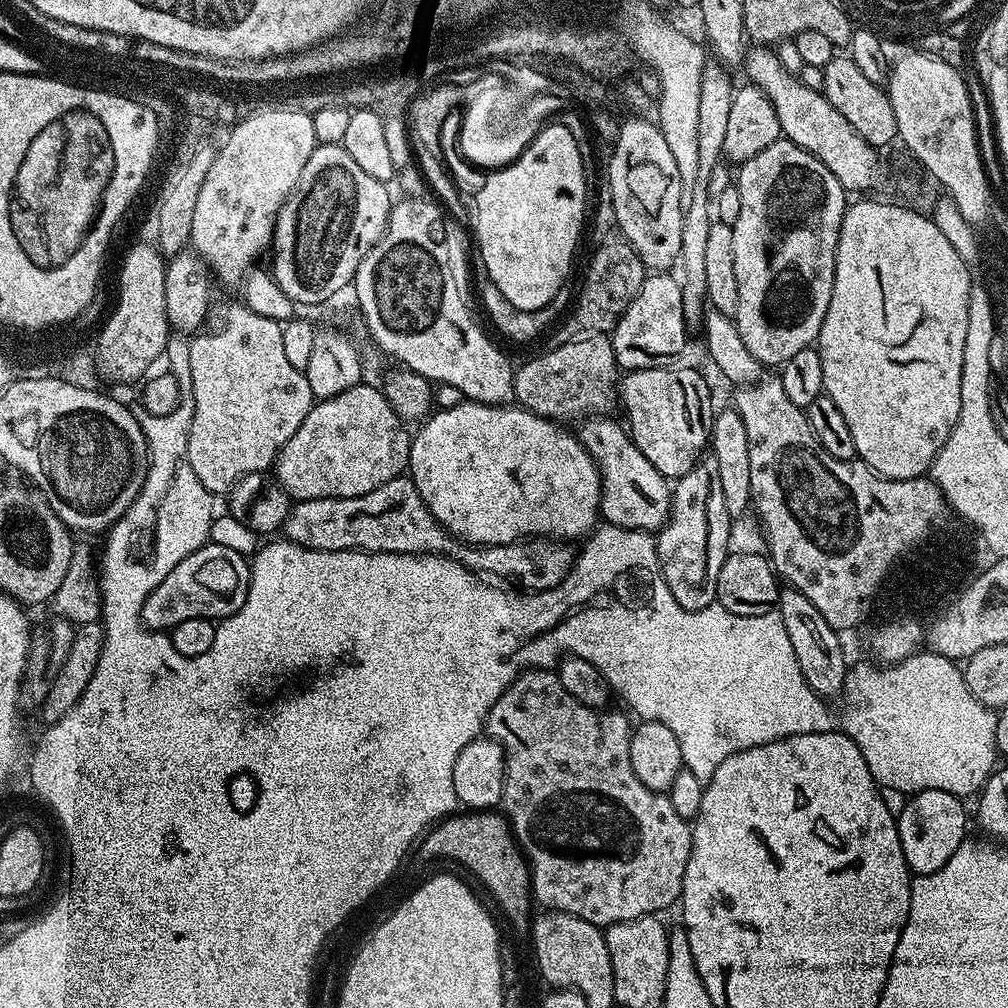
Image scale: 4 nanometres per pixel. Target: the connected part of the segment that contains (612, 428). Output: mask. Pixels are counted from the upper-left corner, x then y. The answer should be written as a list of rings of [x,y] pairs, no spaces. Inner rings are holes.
[[[592,414],[578,431],[578,439],[588,449],[596,467],[600,469],[600,516],[609,524],[616,524],[620,528],[633,528],[639,532],[655,533],[663,528],[668,521],[668,513],[672,510],[672,488],[666,477],[634,446],[632,437],[628,435],[625,425],[619,419],[611,420],[608,414]]]

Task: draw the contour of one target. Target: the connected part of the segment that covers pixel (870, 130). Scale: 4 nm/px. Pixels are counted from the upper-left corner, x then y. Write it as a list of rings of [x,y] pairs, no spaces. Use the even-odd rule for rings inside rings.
[[[833,55],[831,62],[822,70],[824,85],[822,91],[824,97],[858,130],[858,134],[873,148],[883,149],[883,144],[888,144],[891,140],[897,139],[898,121],[894,119],[894,106],[890,106],[890,98],[887,91],[881,85],[871,84],[868,79],[856,69],[856,63],[847,55]]]

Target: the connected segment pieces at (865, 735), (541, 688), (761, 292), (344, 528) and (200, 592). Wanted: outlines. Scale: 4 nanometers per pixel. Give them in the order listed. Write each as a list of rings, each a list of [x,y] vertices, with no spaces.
[[[920,650],[915,654],[907,656],[905,660],[895,661],[891,666],[876,666],[880,668],[871,668],[868,664],[860,664],[857,668],[854,666],[847,669],[847,680],[844,684],[844,692],[848,696],[848,725],[846,731],[856,745],[858,750],[862,750],[862,758],[866,758],[866,766],[870,766],[870,774],[876,779],[877,784],[893,788],[896,792],[903,794],[915,794],[922,790],[946,790],[950,794],[961,798],[968,798],[968,795],[979,793],[984,784],[992,775],[997,767],[998,753],[996,750],[996,721],[997,713],[991,708],[982,706],[964,681],[964,674],[961,665],[954,660],[948,660],[945,656],[940,656],[937,652],[931,650]]]
[[[529,668],[520,673],[512,684],[494,702],[486,721],[486,732],[491,739],[499,744],[504,752],[504,795],[502,812],[512,825],[521,852],[524,853],[532,874],[532,894],[537,905],[548,910],[574,914],[586,922],[597,926],[607,926],[626,922],[634,918],[660,914],[663,908],[681,899],[684,891],[684,875],[686,862],[692,849],[692,824],[674,810],[667,795],[655,792],[642,782],[638,782],[638,774],[634,774],[634,766],[630,766],[630,738],[632,728],[628,720],[620,712],[606,712],[599,707],[592,707],[572,697],[560,681],[555,671],[546,668]]]
[[[787,138],[778,139],[770,146],[766,146],[766,150],[743,161],[739,168],[740,176],[738,172],[734,183],[738,194],[742,194],[742,210],[738,210],[738,218],[731,224],[734,234],[734,278],[738,278],[738,310],[734,319],[742,341],[758,363],[762,366],[768,366],[768,364],[779,366],[790,358],[794,358],[794,354],[798,354],[798,350],[811,348],[819,341],[822,322],[826,318],[826,310],[830,306],[830,298],[834,290],[836,247],[846,209],[846,201],[844,202],[846,190],[840,185],[838,178],[834,178],[834,174],[830,174],[830,170],[826,170],[826,166],[822,166],[822,162],[818,162],[818,158],[814,158],[814,154],[802,150],[802,146],[798,146],[793,140]]]
[[[404,474],[370,490],[370,494],[293,503],[284,520],[282,532],[287,539],[304,548],[317,548],[327,552],[355,550],[407,556],[449,556],[481,577],[495,578],[497,581],[513,580],[517,589],[528,592],[545,592],[558,586],[568,577],[574,563],[574,552],[568,549],[571,547],[556,538],[528,538],[514,544],[483,546],[461,542],[437,522],[434,514],[430,514],[414,482]]]
[[[205,543],[189,556],[181,555],[169,567],[166,578],[146,598],[140,611],[143,627],[149,630],[170,630],[178,622],[202,618],[219,622],[234,614],[246,602],[250,564],[246,556],[225,546]]]

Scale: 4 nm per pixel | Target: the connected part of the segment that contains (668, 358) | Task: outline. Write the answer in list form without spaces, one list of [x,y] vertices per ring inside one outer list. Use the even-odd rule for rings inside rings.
[[[648,274],[630,306],[610,333],[612,349],[621,369],[669,367],[684,352],[690,327],[684,318],[680,281],[672,274]]]

